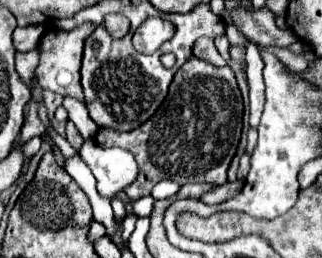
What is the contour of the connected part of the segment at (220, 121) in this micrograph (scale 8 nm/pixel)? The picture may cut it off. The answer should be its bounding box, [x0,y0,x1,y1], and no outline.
[95,56,242,202]

